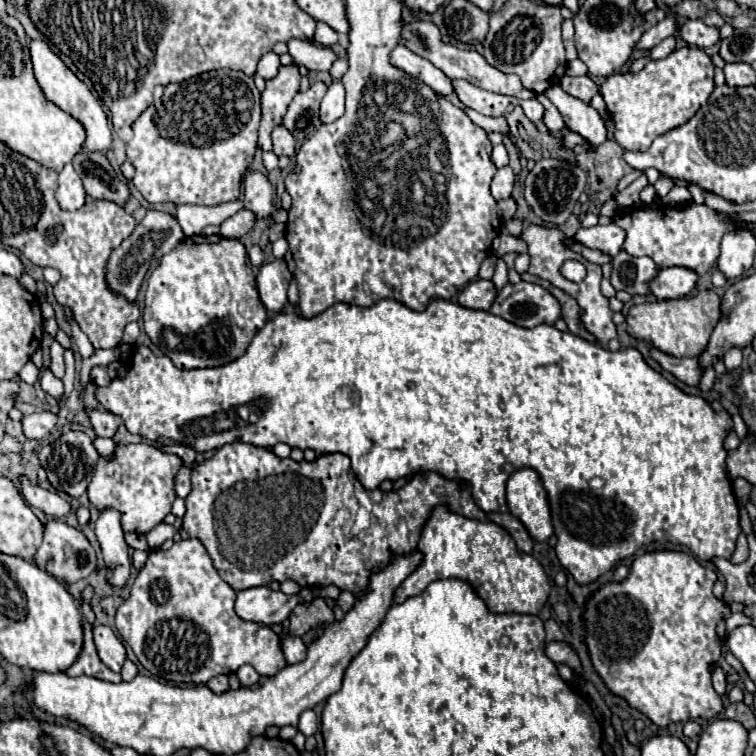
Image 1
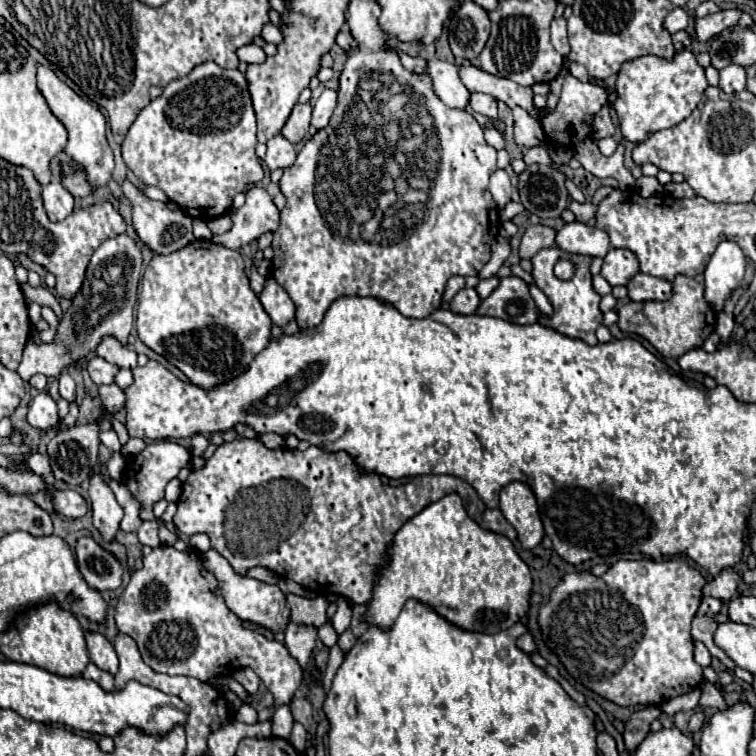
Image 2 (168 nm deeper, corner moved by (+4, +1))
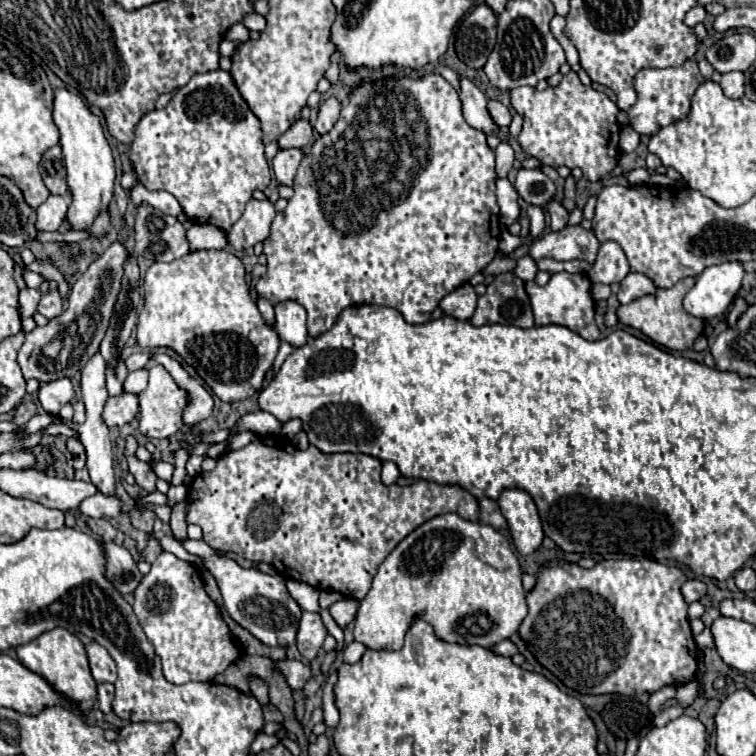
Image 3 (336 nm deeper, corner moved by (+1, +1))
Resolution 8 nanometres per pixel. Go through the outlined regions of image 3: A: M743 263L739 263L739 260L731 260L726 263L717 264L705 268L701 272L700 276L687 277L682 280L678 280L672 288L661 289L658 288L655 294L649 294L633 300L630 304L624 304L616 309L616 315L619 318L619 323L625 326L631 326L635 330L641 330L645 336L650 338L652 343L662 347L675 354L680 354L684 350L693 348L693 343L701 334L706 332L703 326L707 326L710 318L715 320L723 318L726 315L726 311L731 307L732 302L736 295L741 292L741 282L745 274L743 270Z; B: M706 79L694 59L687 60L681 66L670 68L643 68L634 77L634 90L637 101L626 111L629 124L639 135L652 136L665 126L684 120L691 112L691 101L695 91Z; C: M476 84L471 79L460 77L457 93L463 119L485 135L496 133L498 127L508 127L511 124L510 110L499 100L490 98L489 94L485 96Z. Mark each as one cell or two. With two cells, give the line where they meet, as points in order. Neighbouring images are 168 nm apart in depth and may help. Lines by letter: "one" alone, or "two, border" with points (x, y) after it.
A: two, border (696, 277), (694, 284), (682, 299), (682, 306), (692, 315), (702, 317), (707, 322)
B: one
C: two, border (489, 96), (486, 109), (492, 122), (497, 127)

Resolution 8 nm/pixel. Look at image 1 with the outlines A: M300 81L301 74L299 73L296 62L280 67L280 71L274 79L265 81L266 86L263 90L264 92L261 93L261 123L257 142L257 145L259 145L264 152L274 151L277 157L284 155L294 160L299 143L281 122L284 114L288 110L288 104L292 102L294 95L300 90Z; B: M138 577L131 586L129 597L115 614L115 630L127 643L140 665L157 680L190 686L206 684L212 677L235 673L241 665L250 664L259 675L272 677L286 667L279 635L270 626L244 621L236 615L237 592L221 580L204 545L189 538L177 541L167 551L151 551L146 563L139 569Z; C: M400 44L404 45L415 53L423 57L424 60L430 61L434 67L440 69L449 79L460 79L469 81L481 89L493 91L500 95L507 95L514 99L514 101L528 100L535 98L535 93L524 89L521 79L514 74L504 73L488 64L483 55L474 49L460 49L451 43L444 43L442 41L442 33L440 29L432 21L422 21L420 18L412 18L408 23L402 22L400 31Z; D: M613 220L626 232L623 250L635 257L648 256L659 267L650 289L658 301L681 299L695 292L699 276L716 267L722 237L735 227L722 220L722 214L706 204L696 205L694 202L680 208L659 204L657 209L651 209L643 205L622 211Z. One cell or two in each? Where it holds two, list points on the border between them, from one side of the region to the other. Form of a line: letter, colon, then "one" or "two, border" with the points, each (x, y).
A: two, border (280, 124), (270, 133), (273, 150)
B: one
C: one
D: two, border (659, 270), (668, 266), (687, 266), (699, 275)

